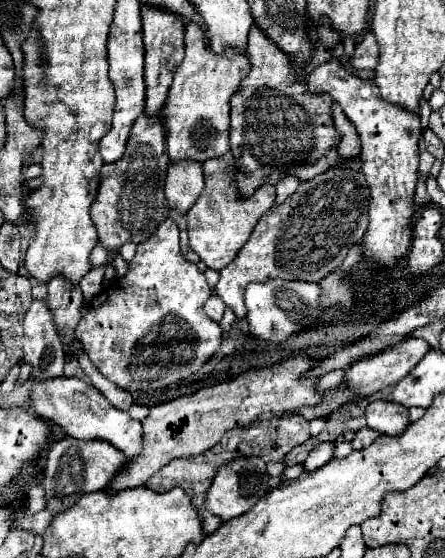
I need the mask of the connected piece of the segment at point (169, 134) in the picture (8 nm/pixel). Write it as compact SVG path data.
M199 25L185 27L185 59L173 75L167 103L163 107L165 119L165 147L171 163L177 161L207 161L229 151L229 99L237 93L241 79L249 73L249 57L233 49L221 55L205 47Z

